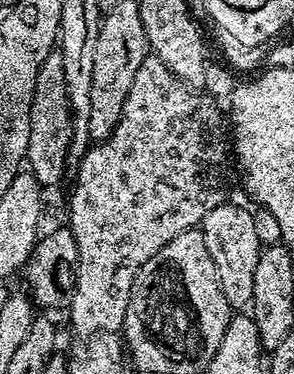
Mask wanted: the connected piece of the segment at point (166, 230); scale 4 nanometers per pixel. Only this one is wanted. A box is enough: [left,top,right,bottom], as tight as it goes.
[67,55,233,335]

